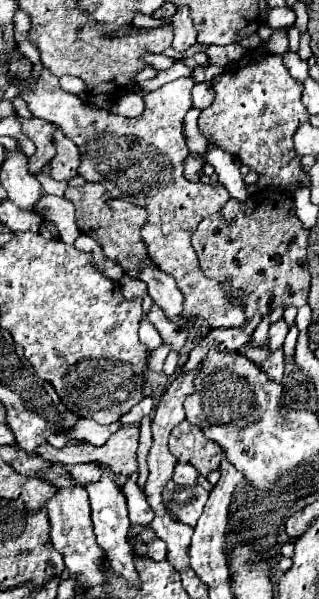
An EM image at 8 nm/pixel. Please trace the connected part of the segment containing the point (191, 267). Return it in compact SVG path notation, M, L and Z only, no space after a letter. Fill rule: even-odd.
M44 67L38 83L30 91L24 91L22 99L28 103L34 117L58 125L64 135L80 147L80 175L88 183L100 183L110 191L112 199L128 199L148 211L142 241L152 263L176 279L178 289L184 295L184 309L180 315L202 317L208 321L210 329L244 327L248 319L244 315L244 305L232 303L222 281L204 277L190 243L190 235L198 223L204 217L218 213L224 207L224 201L230 199L226 187L220 183L190 183L184 177L188 145L182 135L182 119L192 107L192 87L192 79L170 81L144 95L146 107L140 117L124 119L114 111L92 109L76 95L62 91L58 77Z

